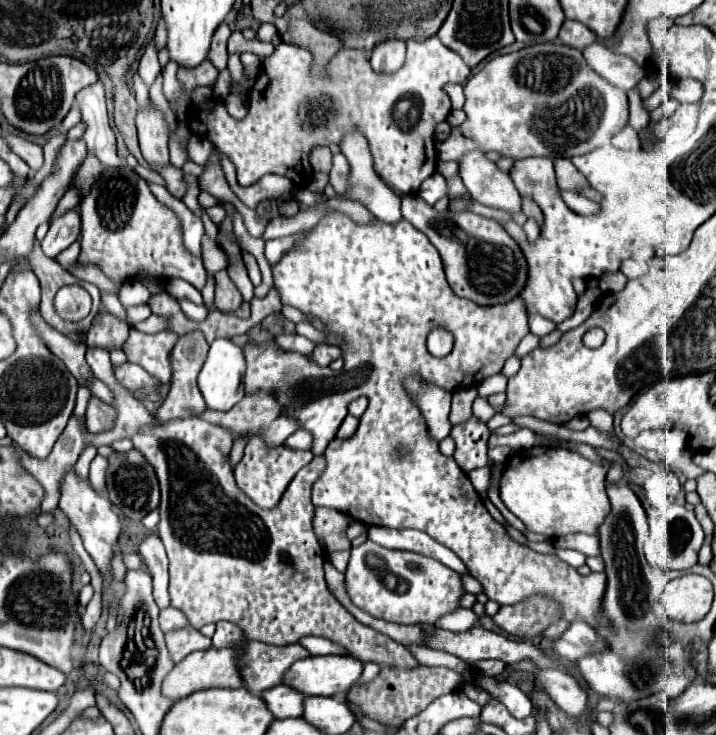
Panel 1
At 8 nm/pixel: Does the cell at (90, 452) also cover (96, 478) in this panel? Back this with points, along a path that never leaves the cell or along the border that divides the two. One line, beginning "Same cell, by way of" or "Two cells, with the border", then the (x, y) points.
Two cells, with the border (88, 481), (90, 474), (90, 463), (92, 463), (94, 457), (96, 457), (96, 455), (98, 454)

